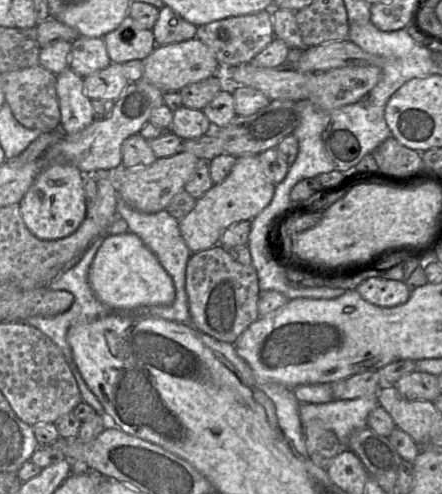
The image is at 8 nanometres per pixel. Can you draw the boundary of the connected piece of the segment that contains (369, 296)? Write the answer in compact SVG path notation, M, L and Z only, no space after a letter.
M380 277L363 281L356 290L366 301L380 307L395 307L406 303L410 291L405 282Z

